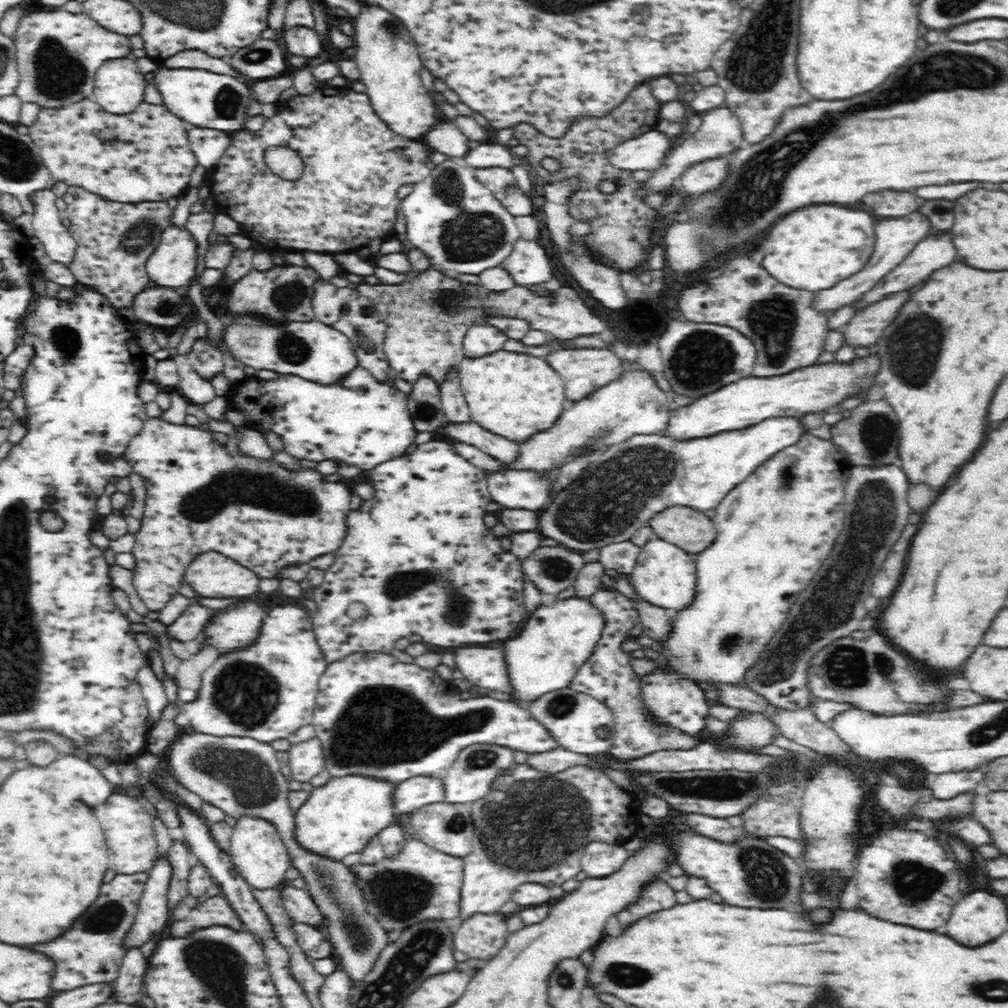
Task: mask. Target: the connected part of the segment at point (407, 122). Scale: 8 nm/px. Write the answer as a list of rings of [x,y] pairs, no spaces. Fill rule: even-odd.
[[[362,6],[362,12],[353,23],[356,48],[356,64],[360,66],[362,82],[366,86],[374,113],[394,132],[406,141],[417,141],[425,137],[438,122],[438,108],[432,92],[428,91],[420,78],[423,68],[414,39],[407,28],[391,12],[378,7]]]

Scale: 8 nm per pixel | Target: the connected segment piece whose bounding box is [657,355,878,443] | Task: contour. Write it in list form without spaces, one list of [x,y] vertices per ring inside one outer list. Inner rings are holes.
[[[873,355],[872,357],[868,357],[865,361],[856,361],[846,366],[838,366],[831,363],[825,365],[812,365],[782,377],[748,377],[741,381],[723,386],[720,390],[716,390],[716,392],[696,396],[696,398],[692,398],[692,402],[686,406],[672,408],[666,428],[657,434],[676,443],[696,441],[699,438],[710,438],[717,434],[742,430],[772,417],[820,412],[838,405],[844,400],[844,396],[848,396],[848,394],[852,392],[852,384],[854,384],[854,380],[856,380],[858,376],[864,376],[864,374],[865,376],[875,376],[877,372],[878,359]]]

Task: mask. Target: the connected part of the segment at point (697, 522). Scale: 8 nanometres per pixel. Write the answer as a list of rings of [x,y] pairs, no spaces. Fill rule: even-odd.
[[[670,506],[650,520],[656,535],[682,546],[686,552],[702,552],[716,538],[716,526],[700,510],[688,506]]]

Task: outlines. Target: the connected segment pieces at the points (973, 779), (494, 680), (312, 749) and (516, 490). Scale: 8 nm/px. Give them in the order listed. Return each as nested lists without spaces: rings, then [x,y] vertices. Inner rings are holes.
[[[976,769],[960,770],[960,772],[944,772],[938,774],[932,784],[933,799],[950,800],[964,792],[974,792],[976,784],[982,780],[982,773]]]
[[[458,648],[454,652],[458,670],[472,685],[492,690],[492,692],[510,692],[510,683],[506,676],[507,665],[503,650],[498,648]]]
[[[313,737],[292,745],[285,768],[290,778],[301,783],[309,782],[313,776],[325,770],[325,754],[321,740]]]
[[[510,471],[487,477],[490,498],[504,510],[540,510],[548,502],[548,486],[530,472]]]

